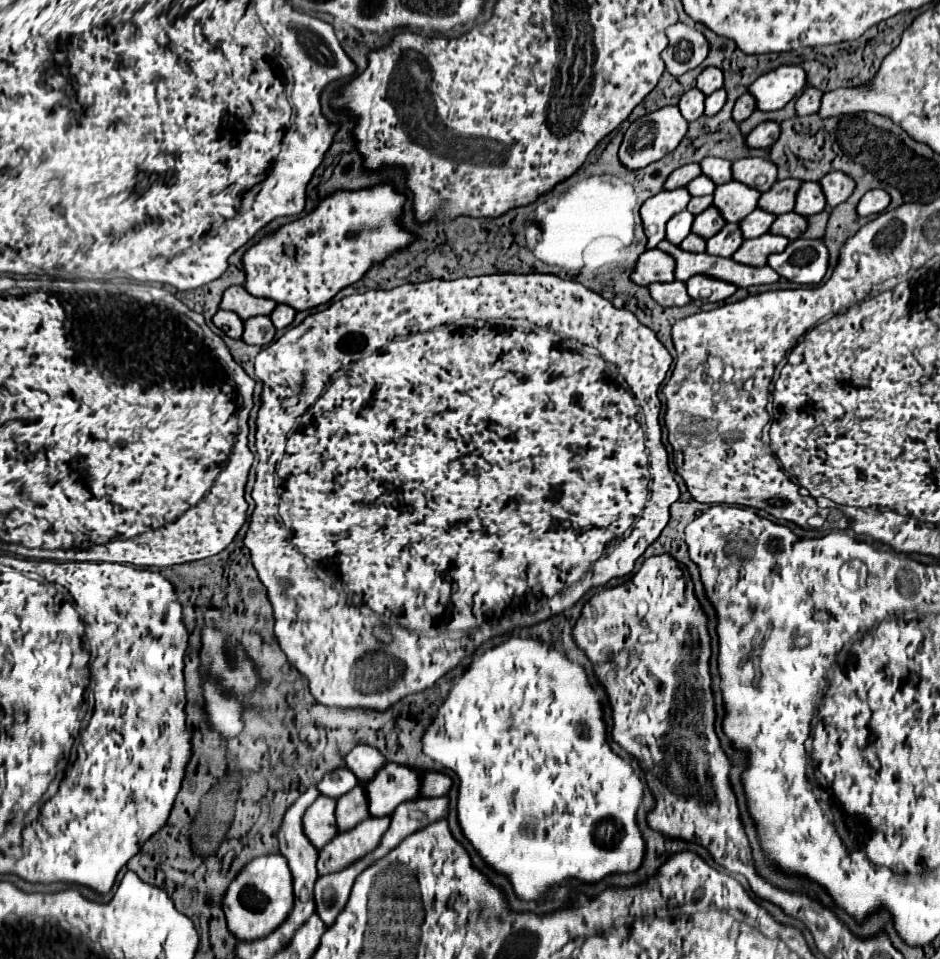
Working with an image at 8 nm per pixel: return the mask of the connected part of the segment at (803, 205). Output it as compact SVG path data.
M801 182L793 212L809 218L821 210L825 210L825 196L821 194L821 186L817 182Z

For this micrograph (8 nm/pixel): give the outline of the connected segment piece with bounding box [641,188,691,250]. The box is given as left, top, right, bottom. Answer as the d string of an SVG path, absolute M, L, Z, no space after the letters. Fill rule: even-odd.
M677 188L671 192L663 190L641 206L641 220L643 220L643 230L647 236L647 250L657 248L657 244L665 238L667 220L683 212L689 204L689 198L691 196L687 188Z

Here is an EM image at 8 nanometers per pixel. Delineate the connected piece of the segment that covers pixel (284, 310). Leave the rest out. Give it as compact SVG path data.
M277 304L277 308L271 314L271 320L273 320L275 328L279 328L279 330L287 328L293 322L293 318L295 318L295 310L285 306L285 304Z

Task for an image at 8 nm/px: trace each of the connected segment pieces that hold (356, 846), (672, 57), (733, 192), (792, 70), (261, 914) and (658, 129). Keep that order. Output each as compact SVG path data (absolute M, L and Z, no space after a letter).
M367 818L365 822L357 824L355 828L337 834L325 848L319 850L317 872L319 876L339 872L353 864L355 860L363 858L371 850L377 848L381 834L389 828L389 818Z
M677 24L667 30L669 48L663 52L663 60L667 64L667 72L673 76L681 76L693 68L697 68L709 52L709 42L703 32Z
M727 182L725 186L717 186L713 192L713 206L719 210L719 214L725 218L725 222L739 224L741 218L753 212L757 208L757 200L761 194L757 190L749 190L747 186L741 186L741 182Z
M779 66L759 76L751 86L749 94L755 98L757 110L779 110L789 100L799 96L805 88L805 72L799 66Z
M275 854L247 862L225 890L221 908L227 918L227 928L235 938L257 940L265 938L265 934L271 934L285 920L285 914L289 914L293 908L293 886L285 858Z
M665 106L657 112L641 116L627 128L627 132L623 136L623 144L619 148L619 162L627 170L633 170L633 172L641 170L641 168L649 166L651 162L661 160L665 154L673 152L685 134L687 134L687 120L679 114L677 106Z

